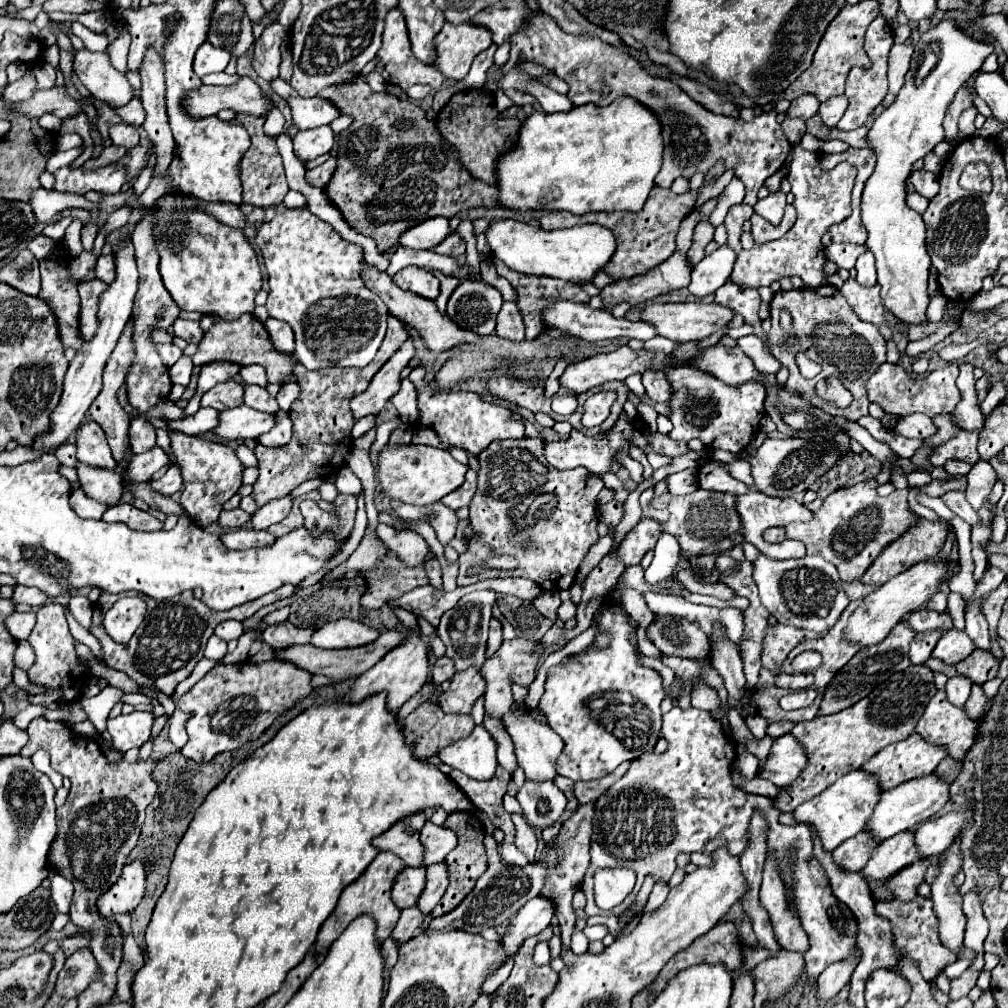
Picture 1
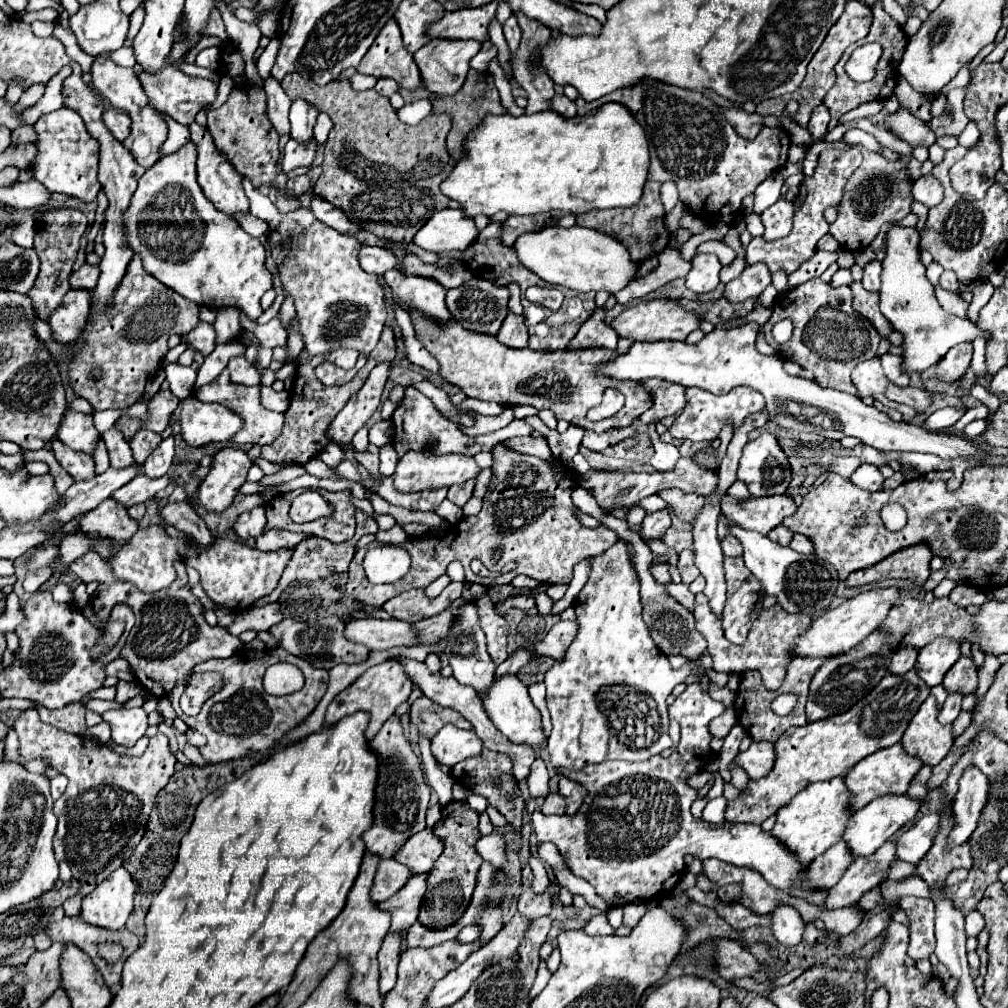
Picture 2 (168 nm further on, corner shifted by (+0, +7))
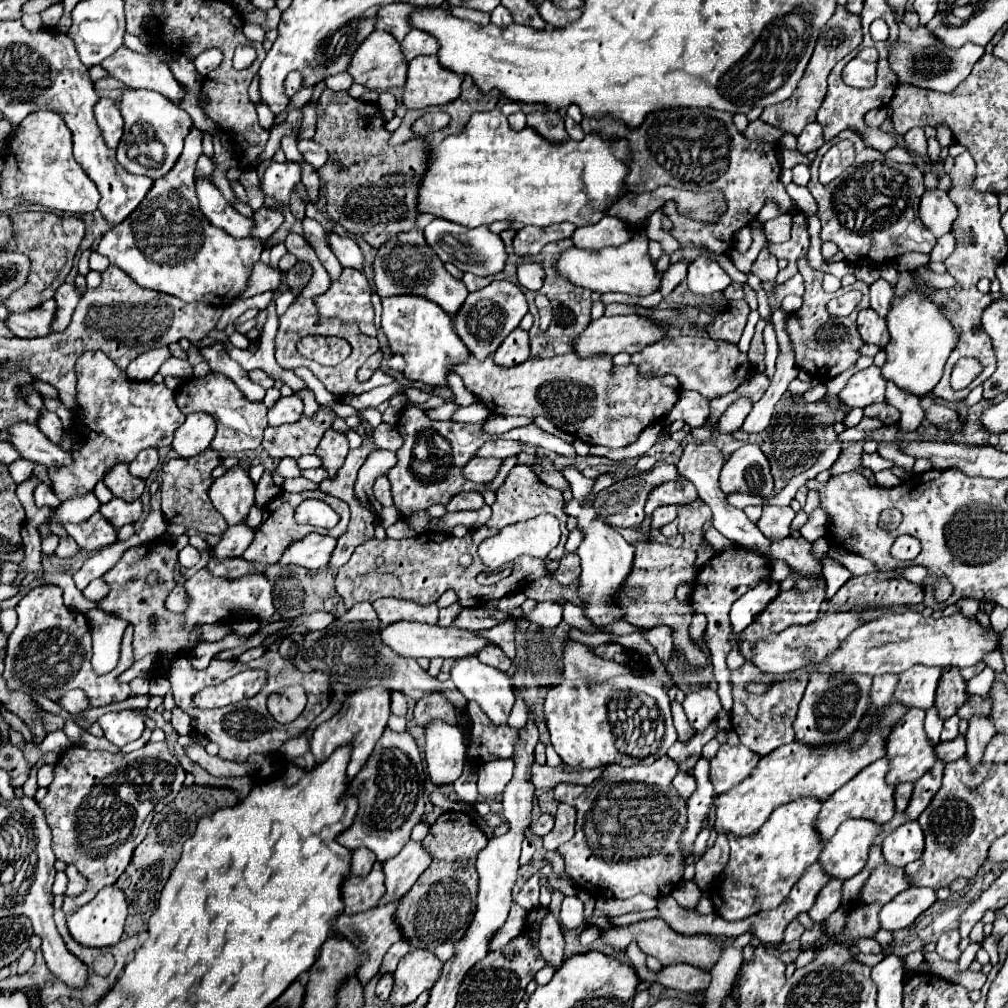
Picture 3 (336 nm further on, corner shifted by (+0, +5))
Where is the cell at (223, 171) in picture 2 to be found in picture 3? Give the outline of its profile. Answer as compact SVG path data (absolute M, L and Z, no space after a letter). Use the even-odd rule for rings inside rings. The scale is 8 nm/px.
M197 177L197 197L205 217L217 227L225 229L233 237L249 237L253 229L253 217L241 215L217 189L211 177Z

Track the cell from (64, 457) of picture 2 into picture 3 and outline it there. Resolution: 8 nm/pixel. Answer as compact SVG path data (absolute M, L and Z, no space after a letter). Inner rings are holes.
M17 423L17 427L13 427L11 443L17 447L23 459L45 467L65 467L73 463L73 457L69 455L71 451L63 451L59 445L51 443L39 431L39 427L29 427L29 423Z

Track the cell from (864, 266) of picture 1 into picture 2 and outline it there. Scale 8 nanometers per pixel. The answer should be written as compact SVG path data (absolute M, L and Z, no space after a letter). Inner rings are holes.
M879 261L869 263L869 265L865 267L865 275L863 275L861 285L863 285L867 291L871 291L871 293L879 293L879 287L881 287L881 277L879 277L879 273L881 273L881 263L879 263Z

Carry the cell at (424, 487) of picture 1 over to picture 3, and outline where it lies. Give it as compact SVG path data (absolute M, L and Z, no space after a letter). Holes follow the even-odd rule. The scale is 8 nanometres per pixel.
M473 457L465 467L463 467L463 477L473 481L473 479L487 479L487 481L473 481L473 483L489 483L497 471L499 471L501 461L499 459L483 459L483 457Z

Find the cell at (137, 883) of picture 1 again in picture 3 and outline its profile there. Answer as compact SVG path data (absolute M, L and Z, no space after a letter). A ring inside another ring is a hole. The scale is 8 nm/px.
M115 885L103 887L87 905L67 917L71 935L85 947L115 945L123 935L127 899Z

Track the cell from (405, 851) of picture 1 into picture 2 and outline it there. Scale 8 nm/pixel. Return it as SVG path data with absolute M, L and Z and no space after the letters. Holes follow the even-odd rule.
M397 715L389 717L381 731L369 741L369 749L379 759L375 803L373 803L373 825L361 835L367 849L379 857L393 857L401 845L415 833L425 829L425 811L429 807L431 787L425 781L421 769L421 757L413 751L411 743L403 735L401 719Z

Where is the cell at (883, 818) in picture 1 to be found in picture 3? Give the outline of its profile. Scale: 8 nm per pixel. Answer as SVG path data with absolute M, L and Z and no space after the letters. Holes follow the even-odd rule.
M847 819L837 829L837 833L829 839L829 843L825 845L825 851L819 859L819 863L823 863L825 871L829 871L835 879L851 879L853 875L857 875L865 867L867 857L869 857L869 849L873 847L875 837L881 833L881 829L883 829L881 823L875 823L869 819Z

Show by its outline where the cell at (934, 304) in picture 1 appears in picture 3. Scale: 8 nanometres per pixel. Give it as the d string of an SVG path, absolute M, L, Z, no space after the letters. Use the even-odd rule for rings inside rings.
M947 233L947 235L943 235L943 237L937 241L937 245L933 247L933 251L929 253L929 263L945 261L945 259L951 255L953 247L955 247L955 239L953 239L953 233Z

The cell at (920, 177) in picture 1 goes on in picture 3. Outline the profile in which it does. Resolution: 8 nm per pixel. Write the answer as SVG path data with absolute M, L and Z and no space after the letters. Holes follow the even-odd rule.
M927 189L921 197L919 217L929 227L929 231L939 239L951 231L951 223L957 217L957 207L945 191Z

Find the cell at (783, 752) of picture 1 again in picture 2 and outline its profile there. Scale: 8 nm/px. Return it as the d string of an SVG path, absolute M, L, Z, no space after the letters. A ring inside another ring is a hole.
M753 741L747 751L741 751L733 759L733 765L739 765L741 769L745 769L749 779L761 779L773 769L773 759L775 759L773 743L769 743L769 741L755 743Z

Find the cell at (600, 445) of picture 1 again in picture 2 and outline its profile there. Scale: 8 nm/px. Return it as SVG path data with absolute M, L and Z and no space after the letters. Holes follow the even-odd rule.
M513 437L507 439L505 445L517 453L525 453L525 455L535 455L539 459L547 459L551 457L551 449L547 445L547 439L537 439L537 437Z

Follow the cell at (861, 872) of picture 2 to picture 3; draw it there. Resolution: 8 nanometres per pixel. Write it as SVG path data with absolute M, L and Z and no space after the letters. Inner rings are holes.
M833 879L829 881L829 885L825 885L821 889L821 893L817 895L815 905L809 909L809 915L813 921L821 923L825 921L833 911L839 909L841 905L841 891L843 891L843 881L841 879Z

